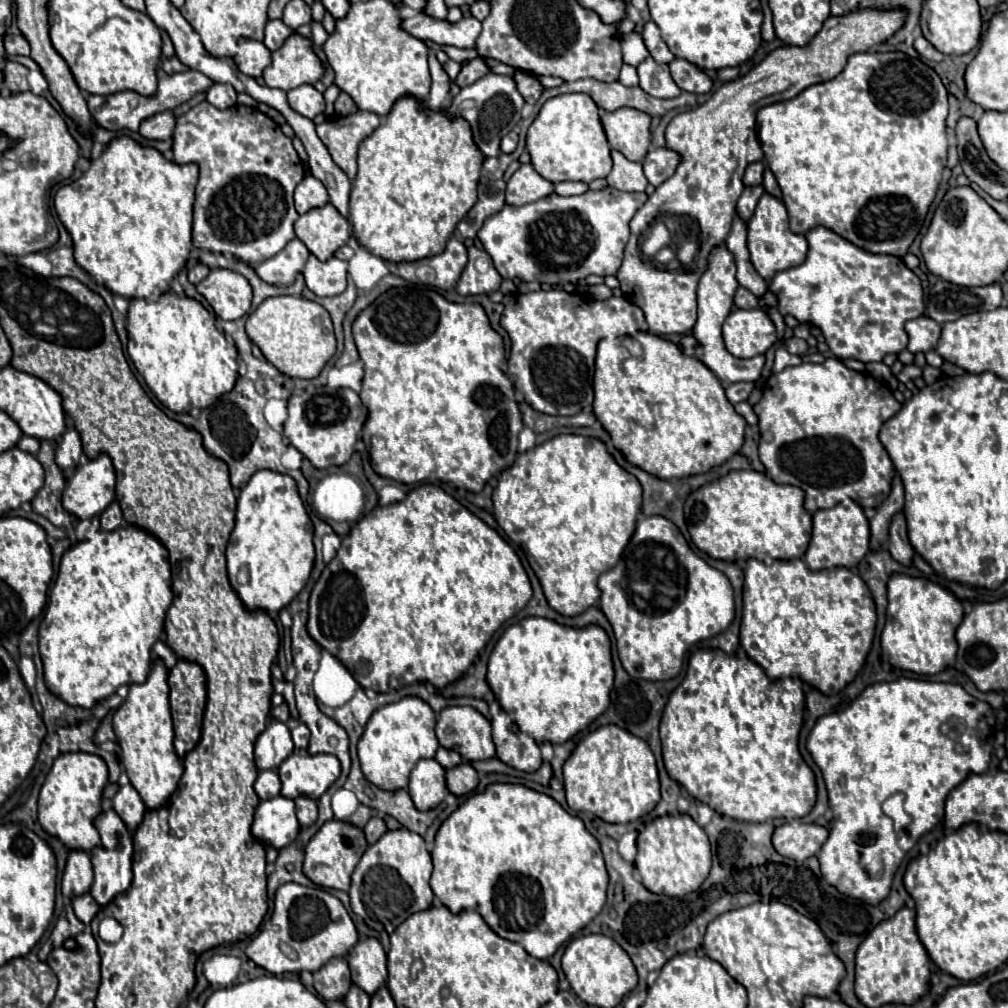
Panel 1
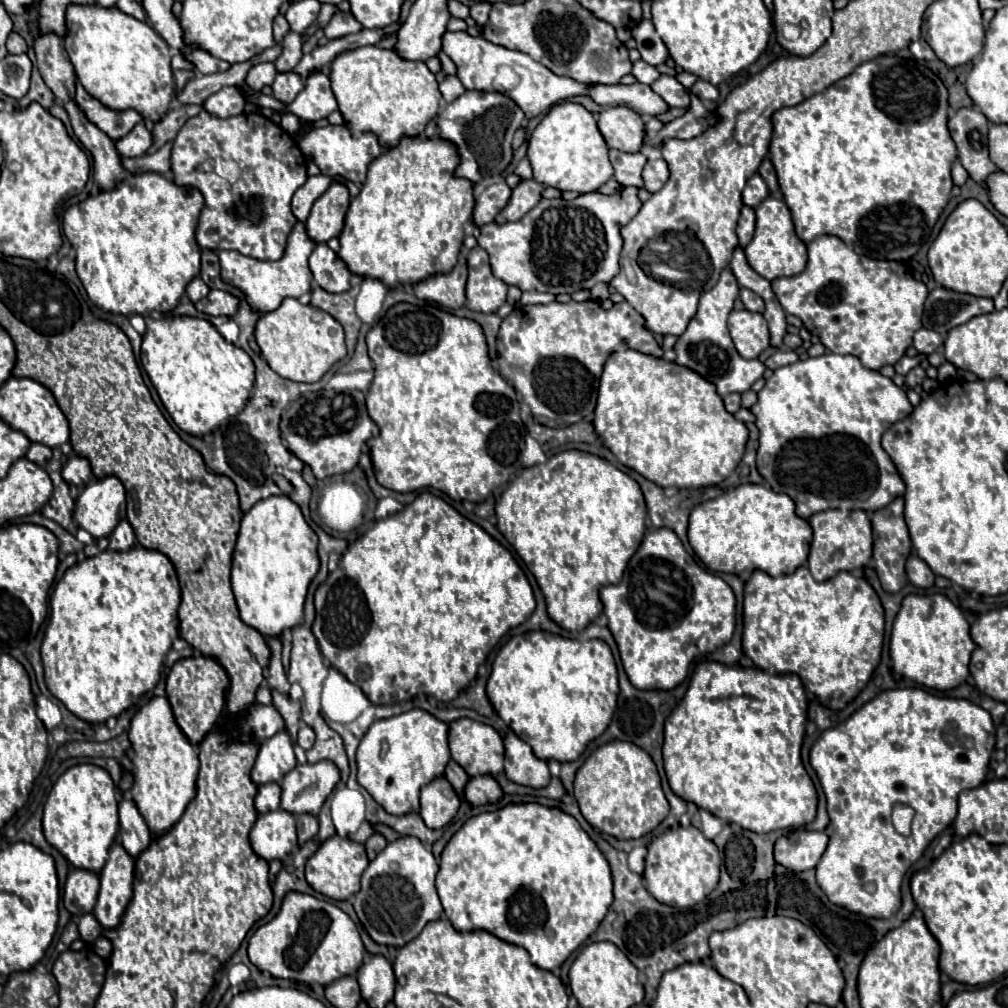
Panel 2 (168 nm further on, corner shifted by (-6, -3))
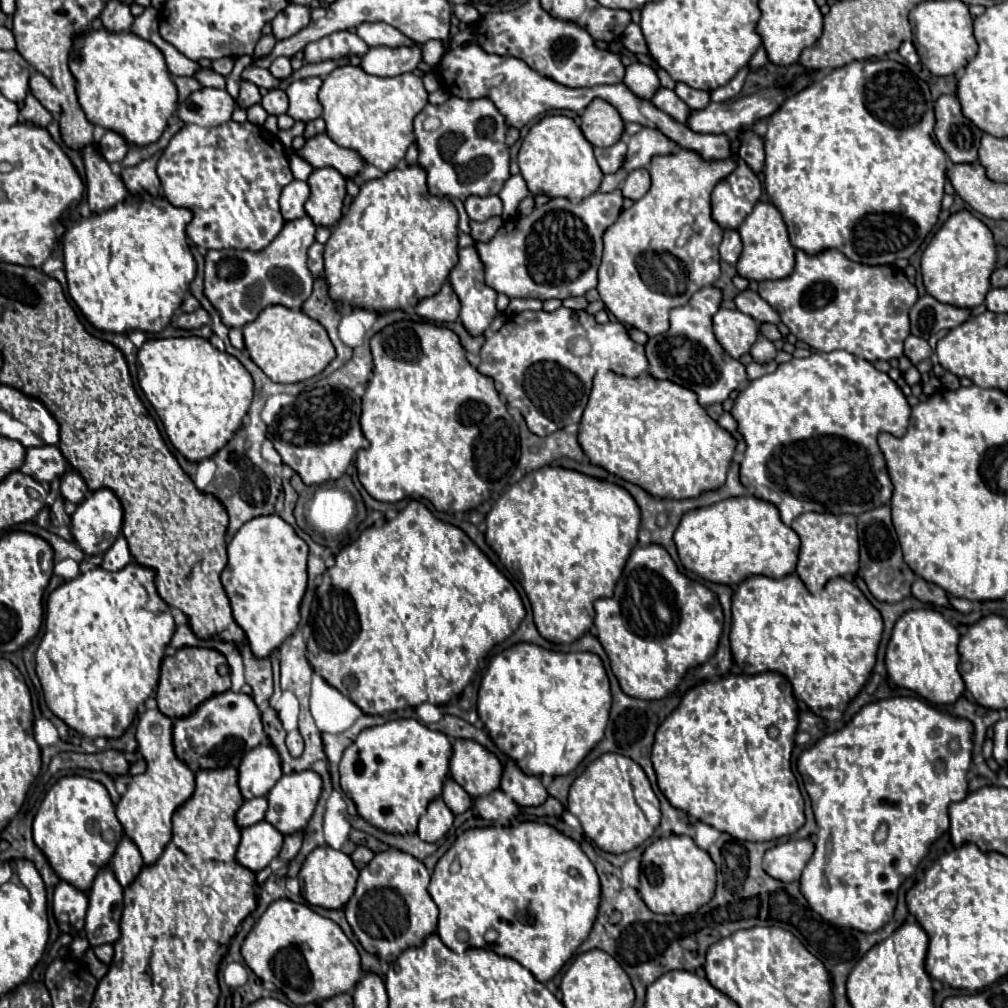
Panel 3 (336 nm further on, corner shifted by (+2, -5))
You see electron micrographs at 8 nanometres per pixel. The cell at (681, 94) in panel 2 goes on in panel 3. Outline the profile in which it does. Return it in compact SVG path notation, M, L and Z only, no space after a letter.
M658 88L656 94L652 96L652 104L660 110L664 110L666 114L670 114L672 118L676 118L678 122L684 122L684 118L688 118L688 106L676 96L674 90L668 90L668 88Z

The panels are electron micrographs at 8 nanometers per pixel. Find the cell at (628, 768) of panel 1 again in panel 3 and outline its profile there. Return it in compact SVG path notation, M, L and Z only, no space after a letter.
M606 752L586 766L572 782L568 794L568 810L580 820L588 840L606 852L628 852L648 840L660 824L660 804L650 786L648 776L632 758Z

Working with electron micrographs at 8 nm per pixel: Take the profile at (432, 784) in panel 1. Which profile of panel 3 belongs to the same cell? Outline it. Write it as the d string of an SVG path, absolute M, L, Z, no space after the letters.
M434 798L428 804L426 812L420 816L418 836L424 842L436 842L436 840L440 840L448 832L448 828L452 826L452 820L454 820L454 814L444 804L444 800L442 798Z

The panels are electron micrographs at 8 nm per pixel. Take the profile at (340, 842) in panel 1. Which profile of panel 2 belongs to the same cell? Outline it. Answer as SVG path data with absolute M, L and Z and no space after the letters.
M332 836L320 844L314 856L308 858L306 880L316 892L332 900L348 900L360 890L360 876L366 870L366 866L368 866L368 858L362 844L352 842L352 840L342 840L340 836Z

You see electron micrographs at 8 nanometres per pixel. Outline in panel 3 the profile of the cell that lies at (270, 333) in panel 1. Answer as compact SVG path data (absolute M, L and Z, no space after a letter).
M278 304L264 308L254 322L248 322L244 326L242 334L250 358L262 368L262 372L270 380L280 384L308 380L320 374L336 356L328 332L324 330L324 326L320 326L320 322L308 318L302 310L290 310Z

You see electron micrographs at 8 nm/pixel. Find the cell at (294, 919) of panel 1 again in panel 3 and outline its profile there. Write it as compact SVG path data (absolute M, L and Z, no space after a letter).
M280 898L254 924L242 944L246 966L264 982L272 982L294 1004L308 1004L350 992L360 978L360 954L342 928L314 912L308 904Z

